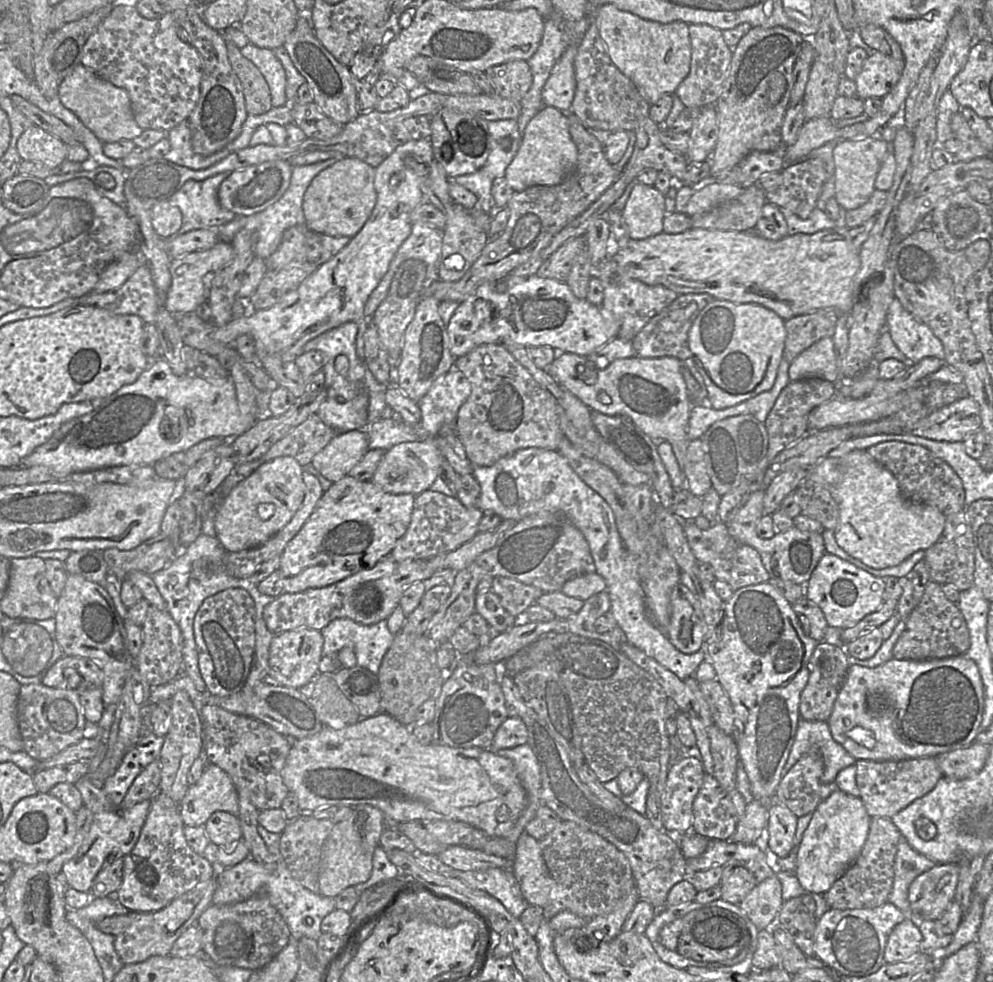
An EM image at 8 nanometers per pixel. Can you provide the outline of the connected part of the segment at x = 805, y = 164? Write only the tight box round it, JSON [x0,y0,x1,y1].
[765,158,827,219]

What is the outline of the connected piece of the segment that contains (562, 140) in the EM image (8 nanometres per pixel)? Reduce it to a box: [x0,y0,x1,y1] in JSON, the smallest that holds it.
[504,105,577,192]

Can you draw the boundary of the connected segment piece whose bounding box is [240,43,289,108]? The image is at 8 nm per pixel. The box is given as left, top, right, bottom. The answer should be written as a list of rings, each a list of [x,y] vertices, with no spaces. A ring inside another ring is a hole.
[[[251,43],[241,48],[240,51],[259,69],[266,80],[270,89],[272,107],[277,108],[289,104],[286,98],[286,73],[273,51]]]

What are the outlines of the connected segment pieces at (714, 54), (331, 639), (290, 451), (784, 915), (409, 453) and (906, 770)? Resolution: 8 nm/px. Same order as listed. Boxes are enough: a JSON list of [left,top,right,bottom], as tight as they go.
[[675,24,733,107],[320,618,395,675],[263,413,337,467],[777,895,817,957],[370,437,444,496],[856,757,943,819]]

